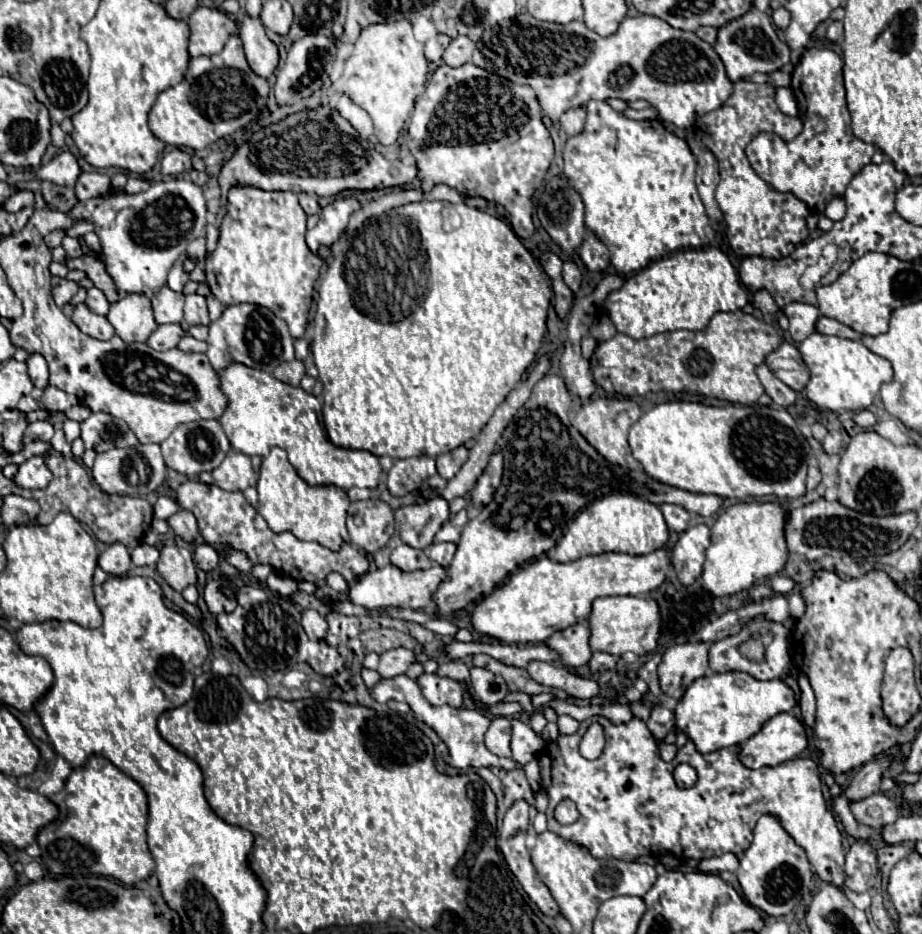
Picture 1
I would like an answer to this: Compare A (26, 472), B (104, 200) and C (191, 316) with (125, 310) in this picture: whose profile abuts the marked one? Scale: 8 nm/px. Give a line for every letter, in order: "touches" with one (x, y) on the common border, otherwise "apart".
A: apart
B: touches (139, 293)
C: apart

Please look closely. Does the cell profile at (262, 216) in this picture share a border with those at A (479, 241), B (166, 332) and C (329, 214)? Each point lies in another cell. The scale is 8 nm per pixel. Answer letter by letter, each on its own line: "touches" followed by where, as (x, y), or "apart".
A: touches (315, 286)
B: apart
C: touches (308, 246)

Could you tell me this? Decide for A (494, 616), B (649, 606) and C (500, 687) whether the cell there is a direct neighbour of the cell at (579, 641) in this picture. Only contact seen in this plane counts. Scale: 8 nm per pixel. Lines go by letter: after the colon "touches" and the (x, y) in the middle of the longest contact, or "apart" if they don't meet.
A: touches (564, 629)
B: touches (589, 637)
C: apart

